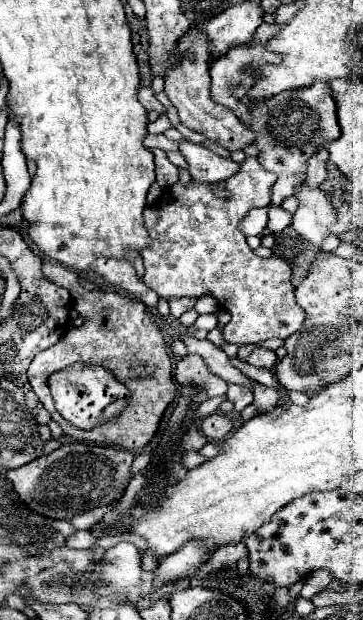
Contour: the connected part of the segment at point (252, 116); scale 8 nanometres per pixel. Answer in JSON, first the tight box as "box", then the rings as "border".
{"box":[210,43,340,205],"border":[[[262,43],[232,45],[224,55],[212,59],[210,63],[210,95],[214,103],[220,103],[234,111],[234,115],[256,135],[254,145],[258,147],[258,161],[266,171],[276,173],[276,183],[272,185],[272,205],[282,205],[282,201],[294,195],[296,187],[306,179],[308,159],[318,153],[324,145],[340,137],[336,105],[330,87],[316,81],[308,87],[290,89],[282,95],[274,95],[264,101],[252,101],[246,93],[260,79],[260,67],[280,61],[280,55],[266,49]]]}

